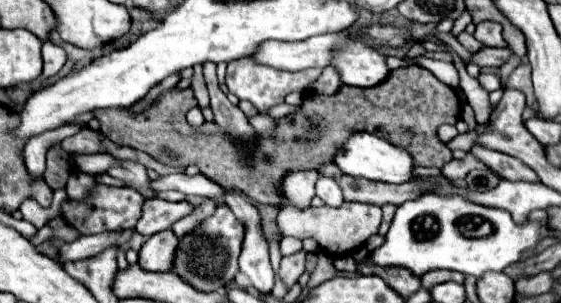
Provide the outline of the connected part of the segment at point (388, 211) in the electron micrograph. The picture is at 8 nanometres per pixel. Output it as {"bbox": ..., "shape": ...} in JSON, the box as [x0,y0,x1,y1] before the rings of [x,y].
{"bbox":[378,204,396,236],"shape":[[[384,204],[384,206],[382,206],[384,216],[382,216],[382,224],[380,224],[380,230],[378,230],[378,234],[380,234],[380,236],[384,236],[384,234],[386,234],[386,230],[388,230],[390,222],[392,222],[392,218],[394,218],[394,210],[396,210],[396,206],[394,206],[394,204]]]}

